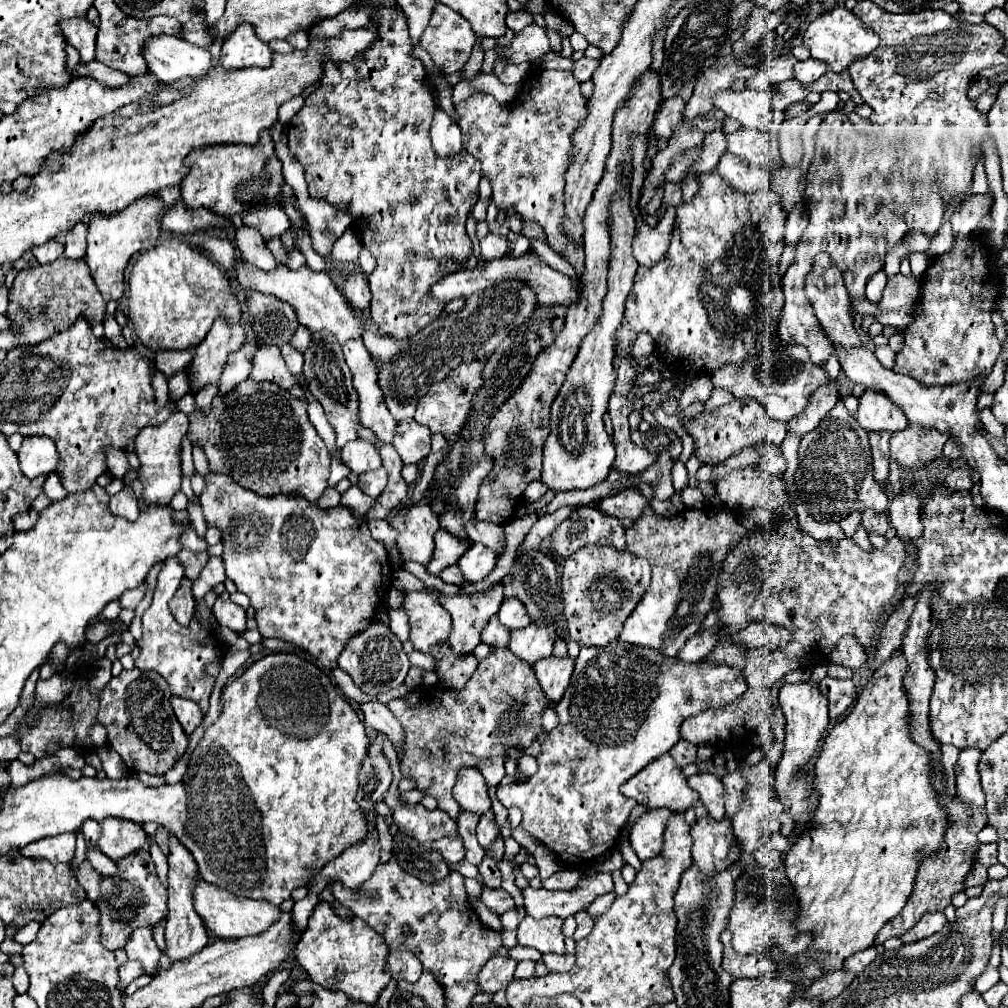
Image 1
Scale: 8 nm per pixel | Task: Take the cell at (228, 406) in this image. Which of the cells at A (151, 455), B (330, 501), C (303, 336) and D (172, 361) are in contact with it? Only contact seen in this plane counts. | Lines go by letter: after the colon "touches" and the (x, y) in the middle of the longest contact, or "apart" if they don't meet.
A: touches (188, 425)
B: touches (321, 494)
C: apart
D: apart

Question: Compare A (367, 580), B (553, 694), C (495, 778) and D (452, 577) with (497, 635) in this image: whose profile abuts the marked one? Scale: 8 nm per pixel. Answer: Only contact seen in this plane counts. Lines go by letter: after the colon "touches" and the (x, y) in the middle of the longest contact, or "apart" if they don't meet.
A: apart
B: apart
C: apart
D: apart

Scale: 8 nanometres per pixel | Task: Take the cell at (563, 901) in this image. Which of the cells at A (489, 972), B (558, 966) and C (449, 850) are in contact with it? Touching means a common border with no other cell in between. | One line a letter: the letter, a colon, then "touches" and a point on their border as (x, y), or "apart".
A: apart
B: apart
C: apart

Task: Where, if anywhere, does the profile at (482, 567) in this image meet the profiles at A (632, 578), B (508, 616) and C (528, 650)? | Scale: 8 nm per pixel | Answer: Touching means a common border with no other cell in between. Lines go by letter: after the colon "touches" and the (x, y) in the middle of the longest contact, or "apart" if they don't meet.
A: apart
B: apart
C: apart

